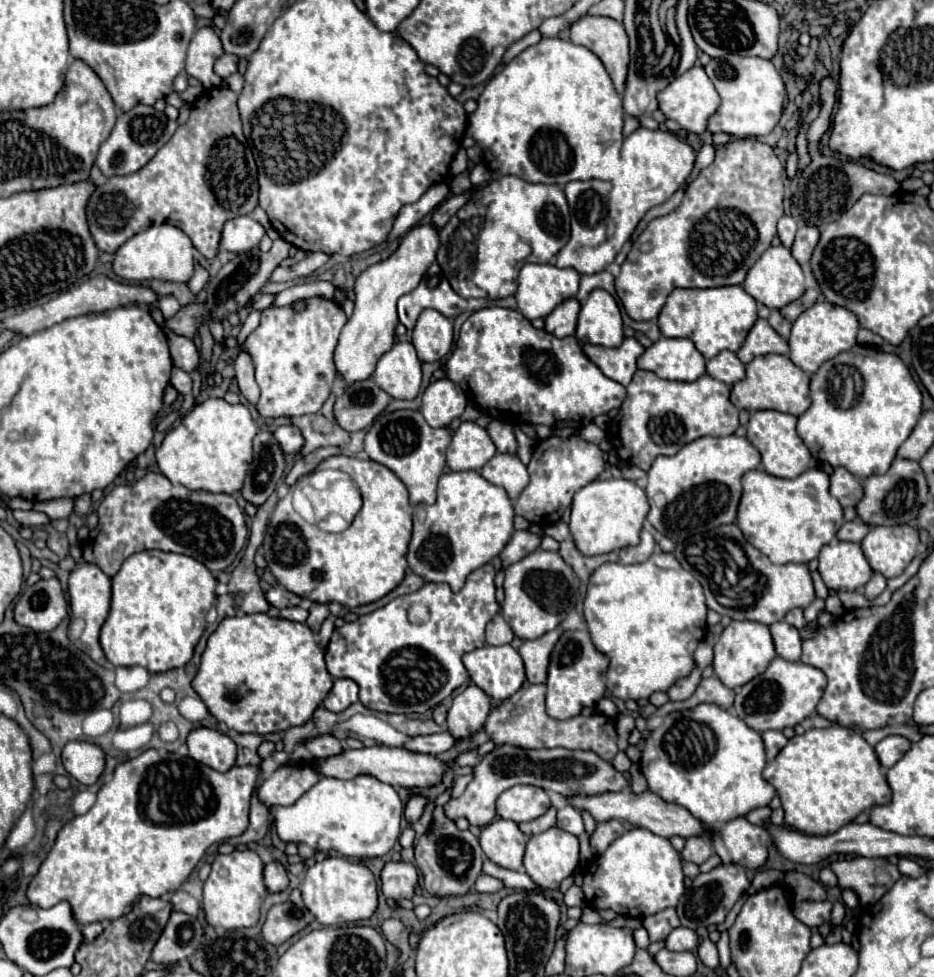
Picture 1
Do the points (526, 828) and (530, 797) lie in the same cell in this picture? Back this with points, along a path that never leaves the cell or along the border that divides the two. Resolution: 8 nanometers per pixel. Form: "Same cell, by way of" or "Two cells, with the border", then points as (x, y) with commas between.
Two cells, with the border (518, 825), (521, 822), (530, 822), (535, 820), (535, 818), (539, 818), (539, 816), (543, 816), (552, 806)

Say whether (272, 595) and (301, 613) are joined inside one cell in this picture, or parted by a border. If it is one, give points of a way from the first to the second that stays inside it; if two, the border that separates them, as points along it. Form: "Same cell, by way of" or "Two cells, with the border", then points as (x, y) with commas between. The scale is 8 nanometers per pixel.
Two cells, with the border (270, 605), (278, 609), (283, 609), (292, 608), (295, 606), (305, 604)

